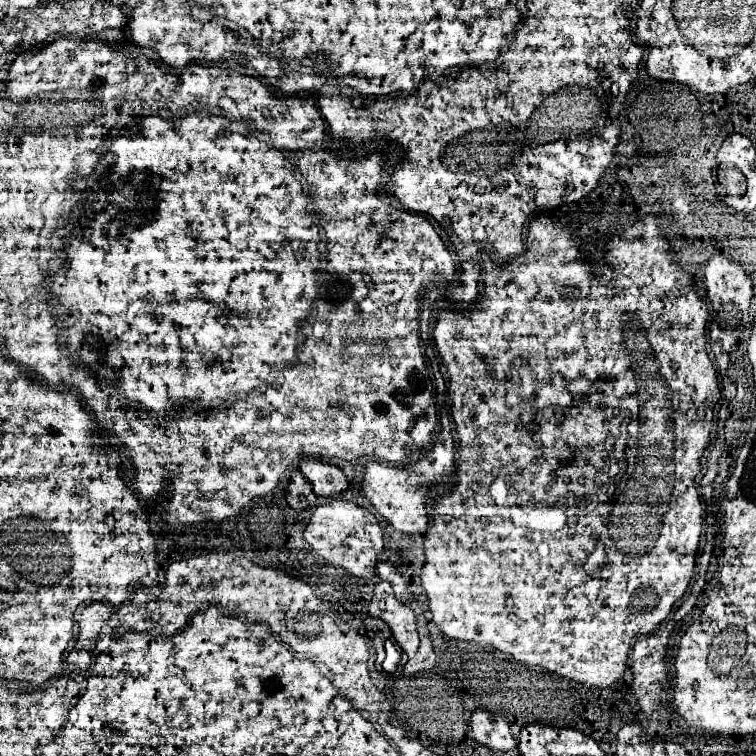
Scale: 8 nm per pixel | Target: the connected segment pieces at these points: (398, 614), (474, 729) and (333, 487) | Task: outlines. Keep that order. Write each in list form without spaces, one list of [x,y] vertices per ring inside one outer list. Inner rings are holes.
[[[378,582],[374,588],[372,602],[368,606],[370,616],[382,618],[390,630],[394,640],[402,646],[402,650],[412,658],[418,652],[418,632],[416,632],[416,616],[410,604],[398,600],[388,582]]]
[[[482,708],[474,710],[470,720],[470,732],[478,744],[488,746],[488,710],[482,710]]]
[[[302,460],[300,472],[306,476],[306,480],[312,484],[312,490],[318,496],[338,496],[348,488],[348,480],[342,474],[340,468],[332,464],[324,464],[318,460]]]

